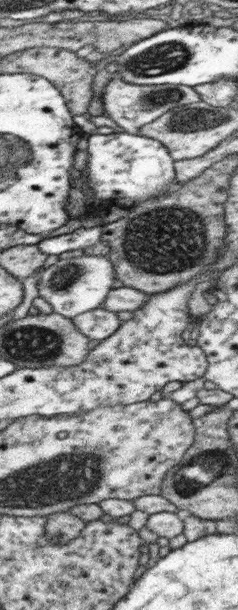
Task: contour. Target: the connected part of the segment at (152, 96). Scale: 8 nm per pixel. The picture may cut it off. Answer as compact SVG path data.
M114 78L107 82L100 95L102 100L103 115L108 116L117 126L120 126L123 132L140 135L140 126L152 122L164 112L171 109L182 108L185 104L192 104L200 100L198 94L192 90L192 87L174 84L160 84L158 86L141 86L140 84L129 84L123 82L120 78Z

